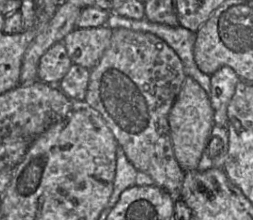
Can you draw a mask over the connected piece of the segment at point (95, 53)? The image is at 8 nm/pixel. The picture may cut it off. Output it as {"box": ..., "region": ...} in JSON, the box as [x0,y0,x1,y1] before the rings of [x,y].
{"box":[62,25,112,70],"region":[[[106,25],[96,28],[76,28],[62,43],[73,64],[91,70],[108,48],[111,36],[112,29]]]}

